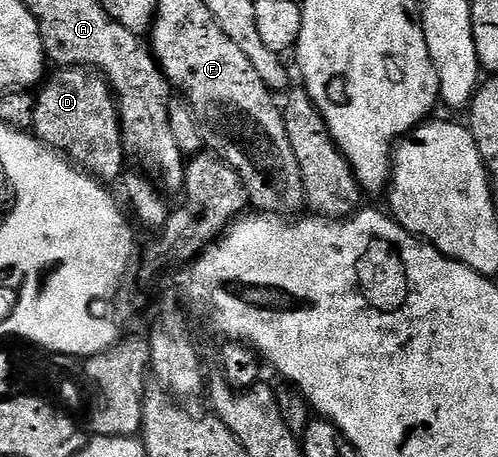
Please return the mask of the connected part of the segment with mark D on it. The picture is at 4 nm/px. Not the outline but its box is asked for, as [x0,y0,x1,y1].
[33,67,128,182]

